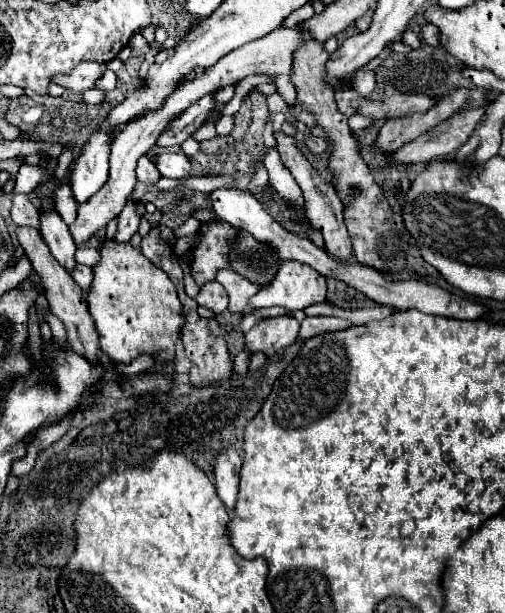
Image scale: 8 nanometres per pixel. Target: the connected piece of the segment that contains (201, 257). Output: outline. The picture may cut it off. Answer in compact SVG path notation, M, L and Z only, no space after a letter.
M205 222L203 228L203 238L199 246L193 248L193 262L191 262L191 272L193 278L199 286L203 286L209 280L215 280L215 274L219 268L225 266L225 242L233 238L237 232L233 226L225 226L225 222Z

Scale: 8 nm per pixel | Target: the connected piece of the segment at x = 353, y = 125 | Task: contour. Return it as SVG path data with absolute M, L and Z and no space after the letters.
M351 116L349 118L348 124L351 130L354 132L366 132L373 125L373 122L365 122L365 120L373 120L372 118L367 118L364 116Z

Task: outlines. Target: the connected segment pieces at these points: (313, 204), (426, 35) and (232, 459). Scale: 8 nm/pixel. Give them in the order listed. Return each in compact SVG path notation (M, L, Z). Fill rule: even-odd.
M275 132L275 140L277 140L277 148L279 148L279 154L281 154L281 160L283 164L289 168L289 172L293 174L295 182L299 184L301 192L303 192L303 200L305 200L305 216L309 218L309 224L319 230L323 234L323 240L325 240L325 248L329 254L333 254L335 258L339 260L351 260L351 238L349 238L349 232L345 228L345 222L343 222L343 206L341 206L341 200L337 198L337 192L333 190L333 186L323 180L317 170L307 162L307 158L299 152L295 140L285 134L285 132Z
M423 24L423 26L421 26L421 38L423 38L423 42L429 44L429 46L439 46L439 42L437 42L439 32L435 30L433 24Z
M223 450L221 454L217 454L217 458L213 462L215 488L227 510L233 510L233 506L237 502L239 470L241 470L241 458L239 458L237 450Z

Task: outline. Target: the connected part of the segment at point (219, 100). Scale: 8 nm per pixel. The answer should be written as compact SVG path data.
M225 86L225 88L219 88L214 92L214 98L216 105L219 107L229 102L235 94L235 88L233 86Z

